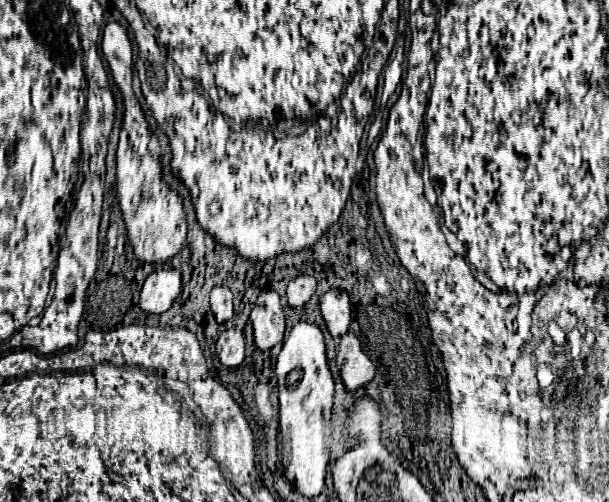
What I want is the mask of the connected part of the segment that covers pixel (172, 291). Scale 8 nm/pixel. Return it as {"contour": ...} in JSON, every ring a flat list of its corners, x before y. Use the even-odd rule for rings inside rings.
{"contour":[[175,268,155,270,145,278,139,306,145,312,161,314,171,308,173,300,179,294,181,294,181,272]]}

